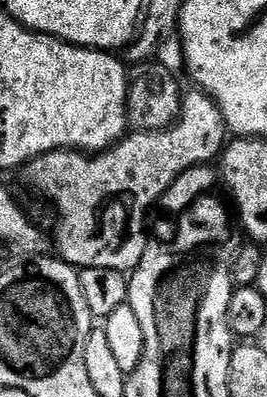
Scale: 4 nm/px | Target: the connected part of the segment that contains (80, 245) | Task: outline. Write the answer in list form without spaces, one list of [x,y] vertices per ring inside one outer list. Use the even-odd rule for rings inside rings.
[[[189,88],[184,91],[181,100],[181,116],[173,123],[172,126],[164,130],[139,130],[136,132],[129,132],[124,135],[120,140],[113,143],[107,150],[102,150],[97,153],[82,152],[80,150],[52,150],[46,154],[40,155],[28,163],[24,167],[23,173],[29,177],[29,182],[42,194],[45,198],[50,198],[53,201],[53,206],[57,209],[57,231],[51,234],[52,241],[55,243],[56,253],[59,255],[62,262],[68,266],[76,268],[78,271],[86,270],[87,268],[111,268],[112,270],[119,270],[122,272],[132,272],[133,269],[139,264],[139,260],[143,258],[145,251],[145,243],[147,241],[147,218],[145,222],[145,213],[149,209],[158,205],[160,196],[163,192],[167,192],[167,188],[173,181],[185,173],[187,170],[194,168],[204,167],[209,164],[209,161],[216,159],[222,153],[223,147],[226,145],[227,127],[223,116],[219,112],[216,102],[209,97],[203,90],[196,88]]]

